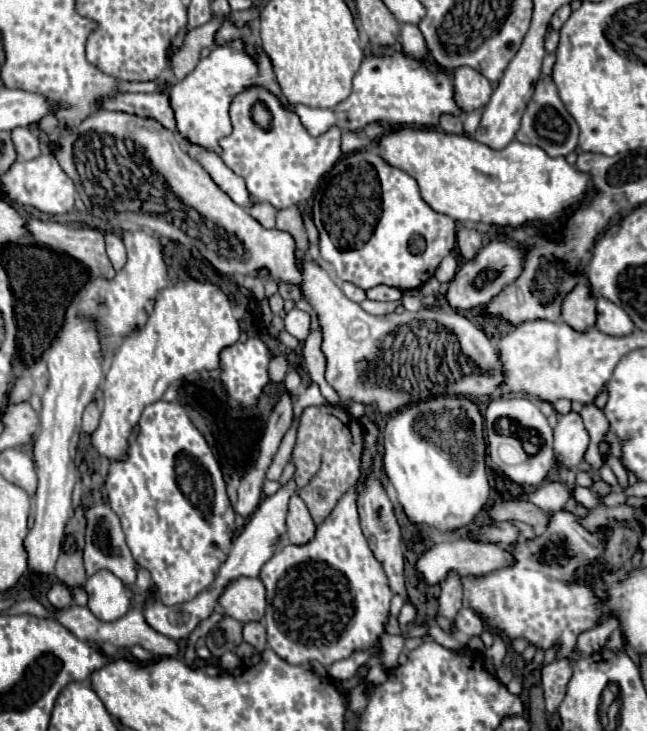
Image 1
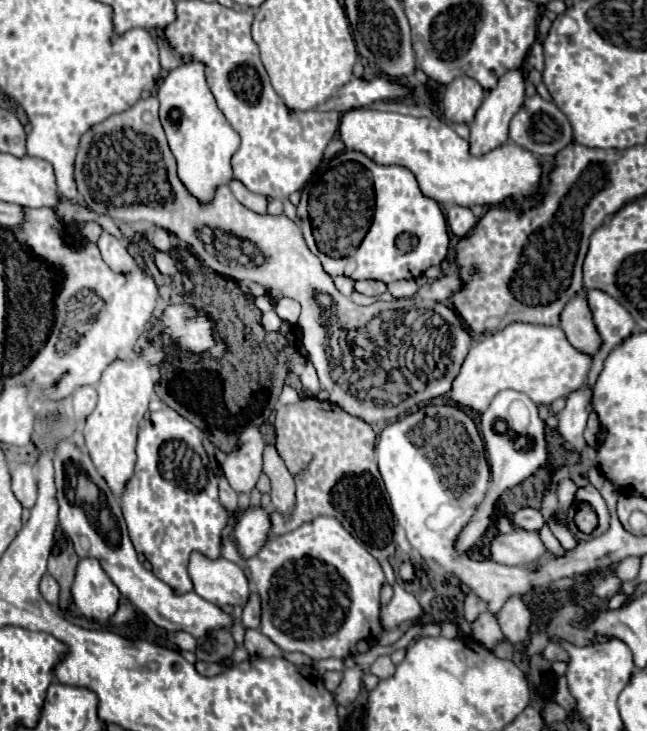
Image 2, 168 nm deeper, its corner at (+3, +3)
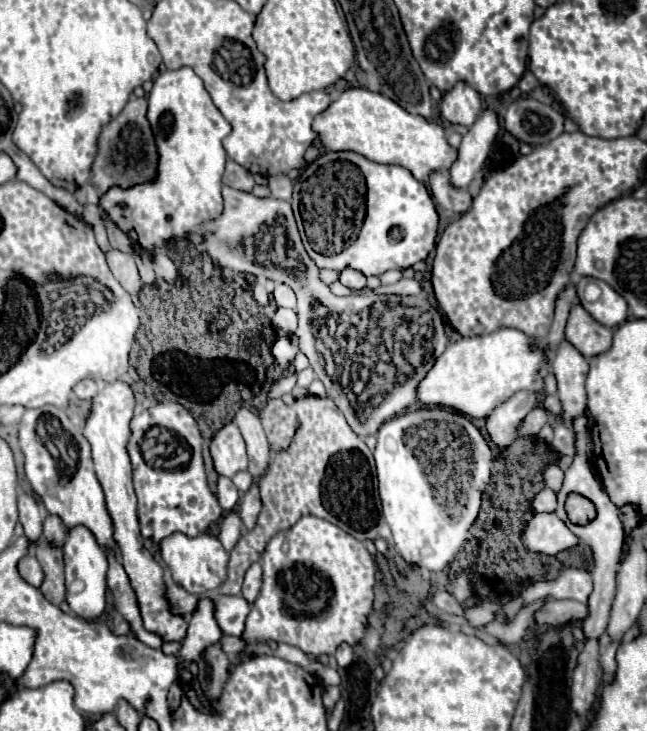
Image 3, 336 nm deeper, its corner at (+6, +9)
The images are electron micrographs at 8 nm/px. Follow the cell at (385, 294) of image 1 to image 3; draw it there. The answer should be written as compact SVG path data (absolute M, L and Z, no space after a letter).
M345 268L341 274L339 274L339 282L351 290L363 290L365 288L365 276L357 270L351 270L351 268Z

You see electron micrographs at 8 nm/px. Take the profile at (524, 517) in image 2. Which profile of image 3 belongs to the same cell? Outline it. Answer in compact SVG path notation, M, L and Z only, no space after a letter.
M543 488L535 500L533 500L533 510L535 512L555 512L557 510L557 496L551 488Z

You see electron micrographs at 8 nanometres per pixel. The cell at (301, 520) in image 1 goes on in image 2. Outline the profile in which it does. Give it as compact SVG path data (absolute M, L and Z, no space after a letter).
M266 446L264 450L264 472L272 480L272 508L284 516L290 516L296 506L296 484L284 460L278 456L276 446Z

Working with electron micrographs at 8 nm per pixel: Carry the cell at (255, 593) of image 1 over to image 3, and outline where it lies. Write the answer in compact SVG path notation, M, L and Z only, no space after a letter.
M181 532L171 534L159 542L159 554L161 554L163 566L171 574L171 580L191 594L203 596L211 590L219 588L219 584L227 578L229 554L225 552L221 542L217 540L217 536L213 536L213 534L201 532L199 536L193 536L193 538L185 536Z

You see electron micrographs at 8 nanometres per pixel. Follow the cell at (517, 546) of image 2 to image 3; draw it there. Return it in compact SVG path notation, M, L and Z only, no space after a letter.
M553 512L535 514L525 530L525 546L537 554L555 556L567 548L577 546L577 542L579 538Z

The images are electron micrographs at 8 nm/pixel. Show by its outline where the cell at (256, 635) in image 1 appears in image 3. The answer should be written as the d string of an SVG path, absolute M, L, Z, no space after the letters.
M259 562L251 564L247 574L245 574L245 582L243 582L243 598L253 604L253 600L257 598L259 590L261 590L261 582L263 582L263 568Z

